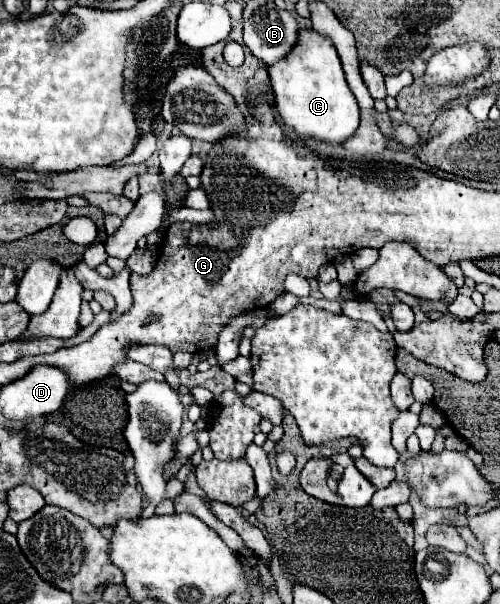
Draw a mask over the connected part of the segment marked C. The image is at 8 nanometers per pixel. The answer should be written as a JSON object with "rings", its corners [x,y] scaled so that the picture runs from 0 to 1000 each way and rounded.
{"rings":[[[600,51],[600,75],[584,91],[536,114],[552,180],[576,214],[604,230],[636,230],[676,243],[700,230],[720,207],[720,177],[704,157],[676,88],[660,65],[632,51]]]}

